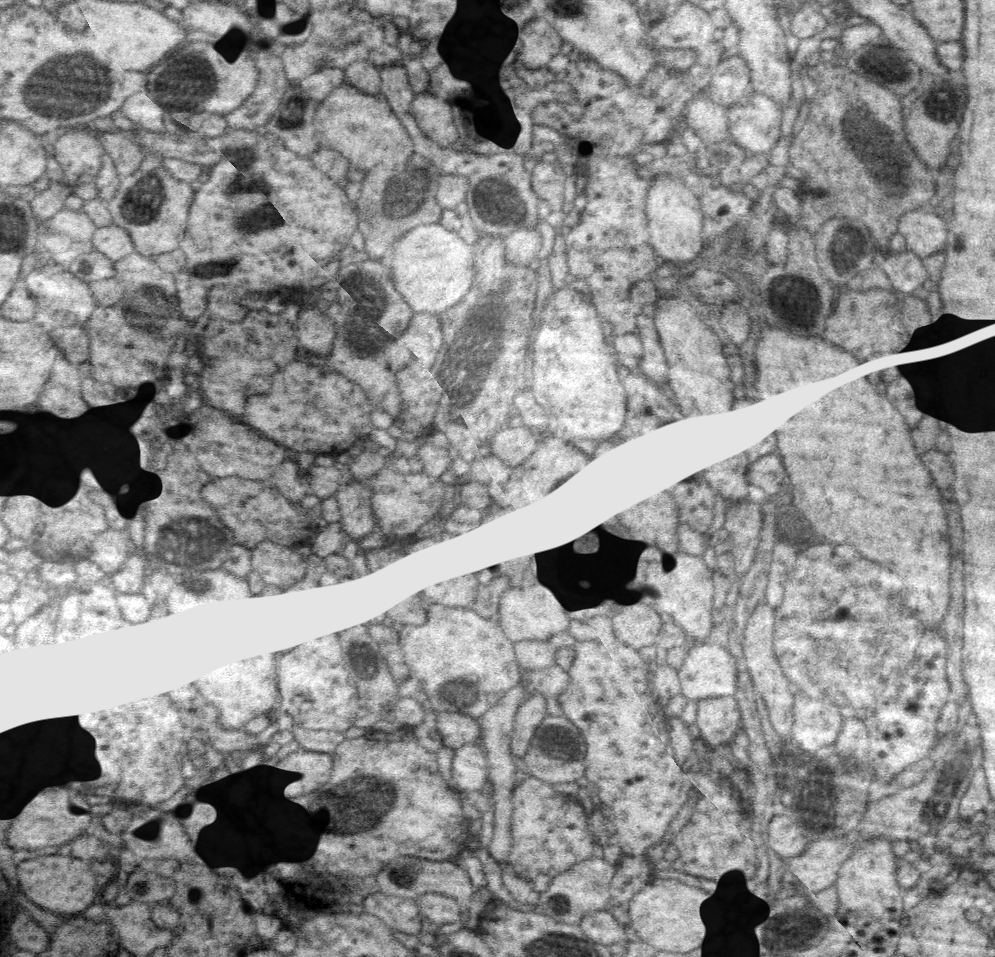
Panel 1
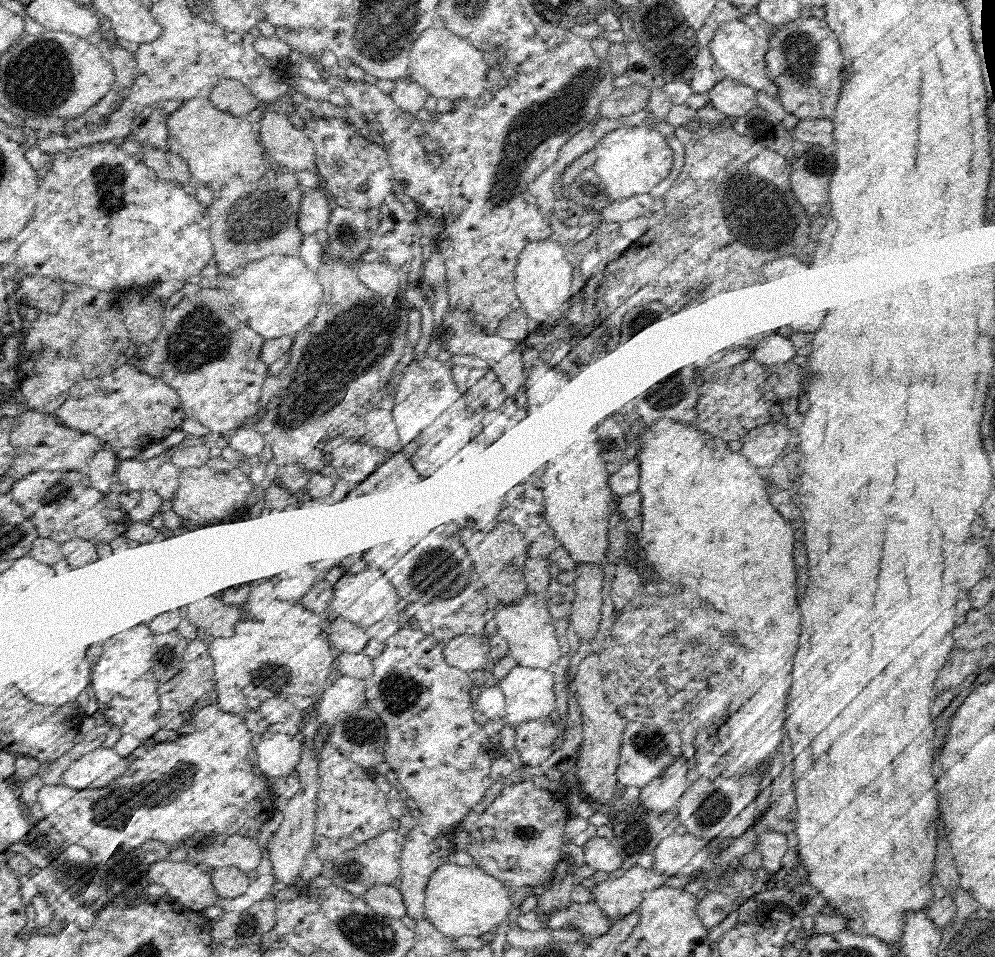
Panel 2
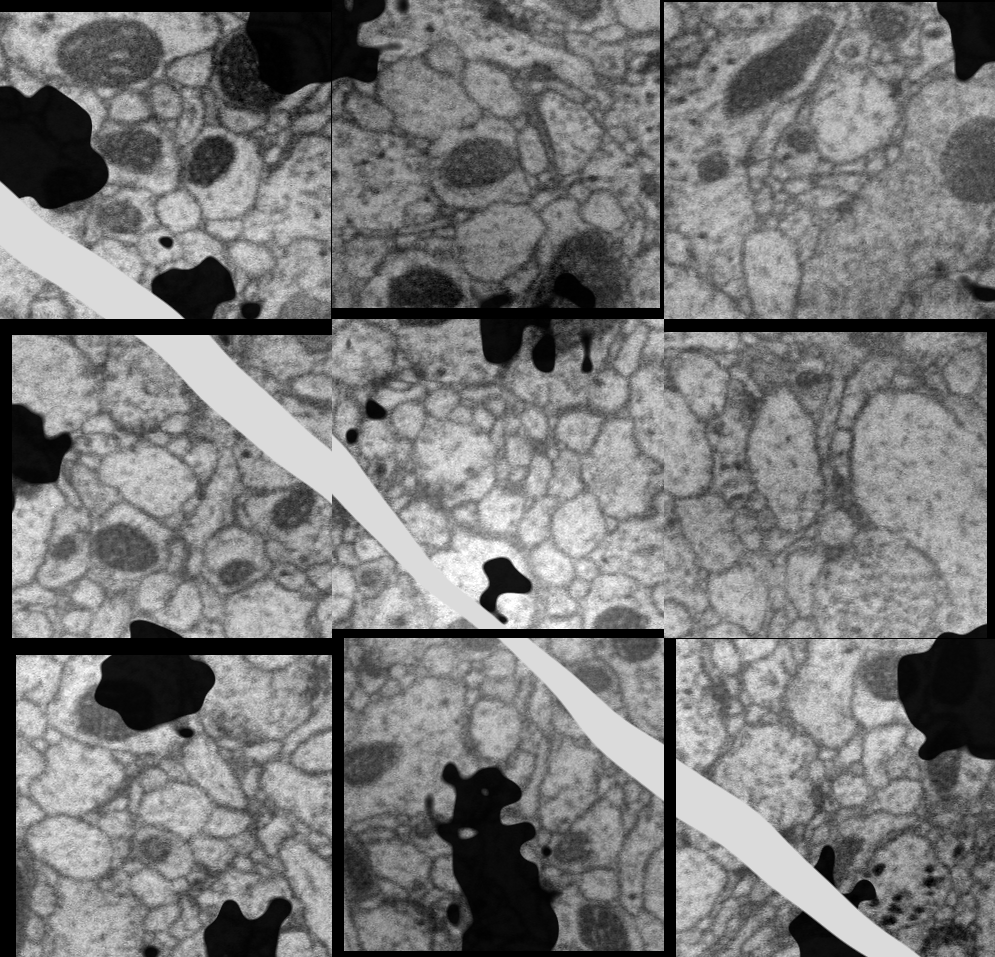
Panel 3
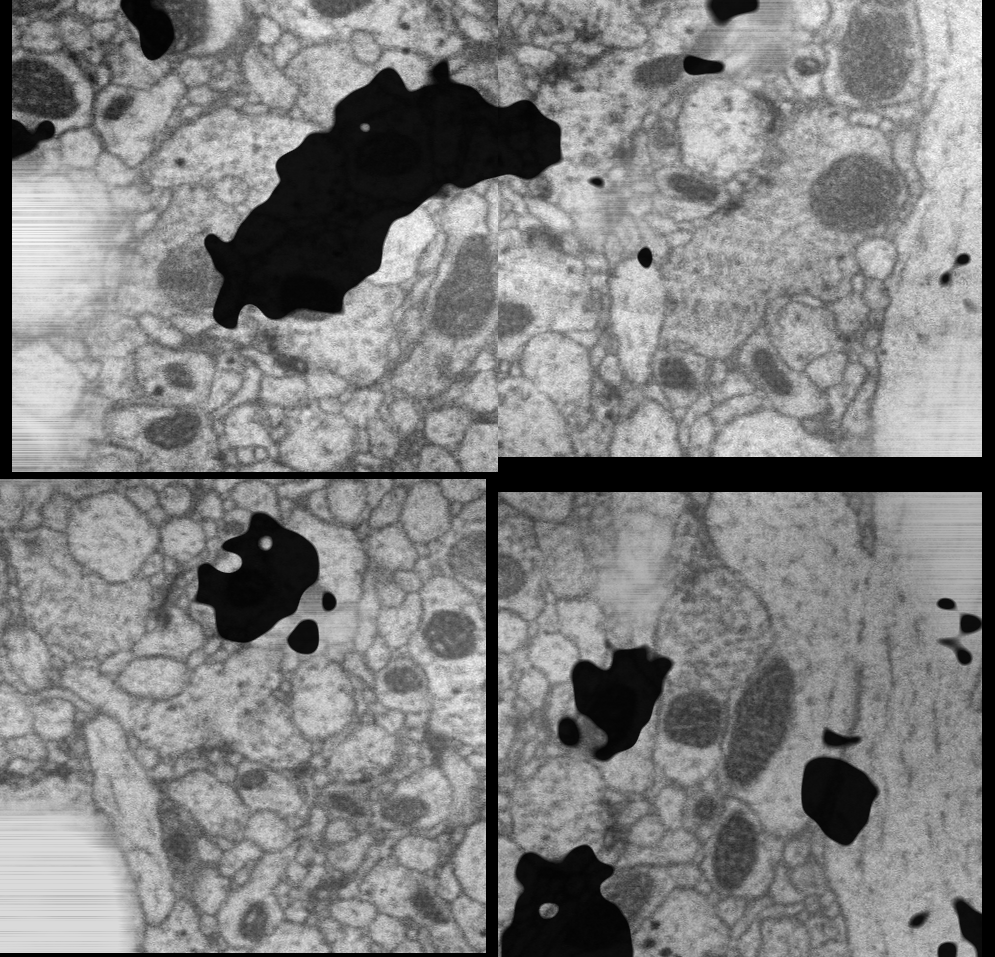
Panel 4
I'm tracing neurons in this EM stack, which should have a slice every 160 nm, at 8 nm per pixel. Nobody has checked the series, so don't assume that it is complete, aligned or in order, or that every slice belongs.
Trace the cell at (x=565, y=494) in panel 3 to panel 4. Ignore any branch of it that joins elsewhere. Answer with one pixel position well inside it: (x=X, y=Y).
(x=435, y=464)

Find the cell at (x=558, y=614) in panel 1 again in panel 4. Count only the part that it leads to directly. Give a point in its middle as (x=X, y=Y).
(x=425, y=517)

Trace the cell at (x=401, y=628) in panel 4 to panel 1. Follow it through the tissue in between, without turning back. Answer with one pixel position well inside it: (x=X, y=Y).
(x=531, y=712)

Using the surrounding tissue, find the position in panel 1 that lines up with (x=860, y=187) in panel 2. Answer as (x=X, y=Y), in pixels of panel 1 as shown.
(x=978, y=117)

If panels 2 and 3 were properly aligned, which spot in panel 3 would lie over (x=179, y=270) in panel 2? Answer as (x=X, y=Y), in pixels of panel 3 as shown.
(x=408, y=220)

